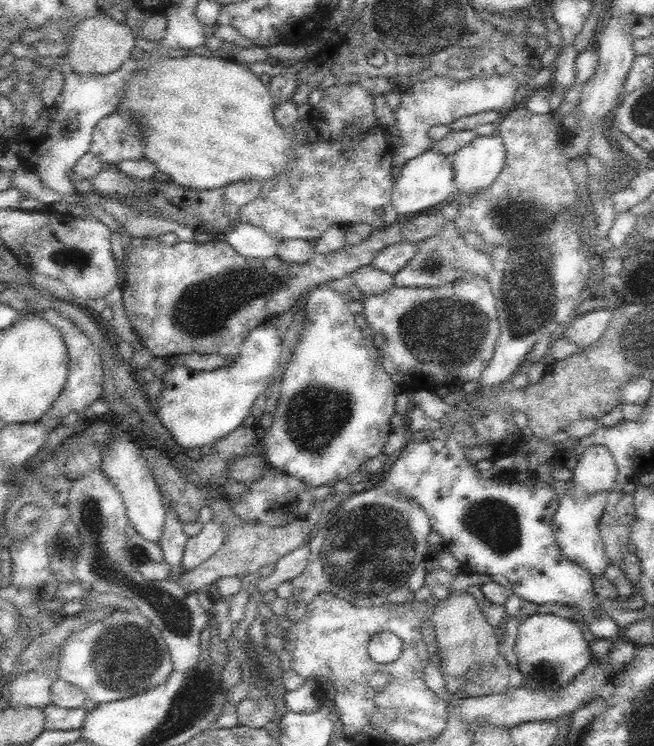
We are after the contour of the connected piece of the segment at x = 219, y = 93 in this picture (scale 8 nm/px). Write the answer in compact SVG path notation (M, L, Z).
M191 53L178 58L160 57L134 71L134 76L123 90L117 112L129 112L139 122L143 158L180 186L212 190L244 179L263 181L285 169L291 146L301 138L283 130L276 122L269 90L257 77L246 63L226 61L215 55Z

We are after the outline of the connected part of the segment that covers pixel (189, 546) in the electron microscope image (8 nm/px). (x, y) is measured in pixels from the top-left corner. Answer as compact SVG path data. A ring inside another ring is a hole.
M211 519L198 534L189 537L181 560L183 570L192 570L214 555L224 543L224 534L224 526Z

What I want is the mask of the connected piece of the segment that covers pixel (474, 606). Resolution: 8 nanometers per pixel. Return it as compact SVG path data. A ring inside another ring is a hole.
M450 591L446 598L440 599L432 608L430 619L435 629L436 645L440 648L437 654L441 673L464 679L466 696L478 698L505 693L509 689L511 667L498 651L499 632L484 618L476 597L470 591Z

